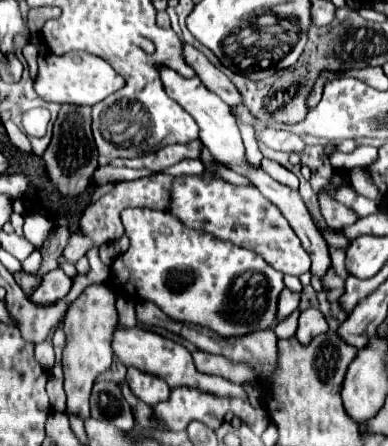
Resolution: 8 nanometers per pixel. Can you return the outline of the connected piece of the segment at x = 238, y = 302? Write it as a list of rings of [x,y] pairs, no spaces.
[[[123,210],[121,220],[125,226],[125,234],[131,240],[131,246],[123,256],[113,262],[117,290],[123,290],[133,298],[151,300],[173,320],[205,326],[225,338],[245,336],[249,332],[265,330],[277,324],[277,300],[281,290],[285,288],[283,274],[273,270],[259,254],[241,250],[231,242],[217,242],[215,238],[209,238],[209,234],[185,230],[185,226],[181,226],[181,222],[177,222],[177,218],[169,216],[165,210]]]

